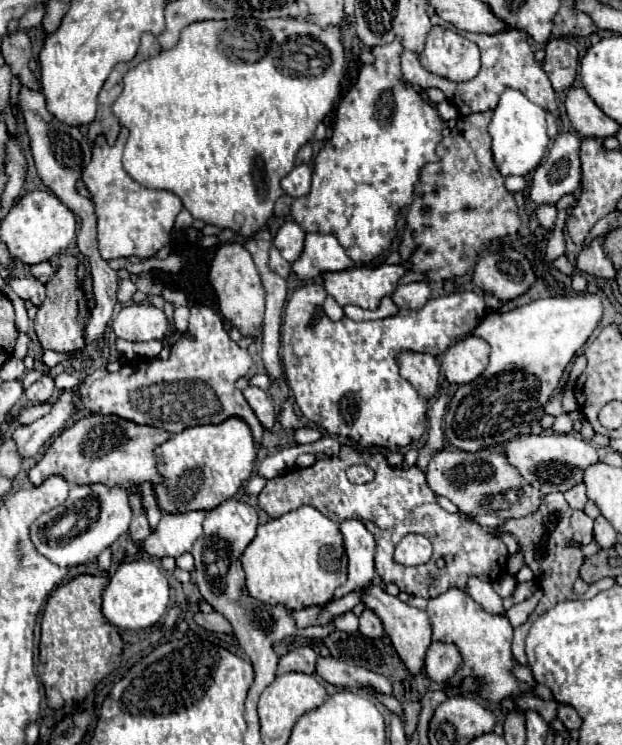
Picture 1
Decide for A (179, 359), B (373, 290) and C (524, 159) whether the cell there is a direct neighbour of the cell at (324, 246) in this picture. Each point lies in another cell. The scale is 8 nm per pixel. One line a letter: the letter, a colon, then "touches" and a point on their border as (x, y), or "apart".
A: apart
B: touches (338, 271)
C: apart

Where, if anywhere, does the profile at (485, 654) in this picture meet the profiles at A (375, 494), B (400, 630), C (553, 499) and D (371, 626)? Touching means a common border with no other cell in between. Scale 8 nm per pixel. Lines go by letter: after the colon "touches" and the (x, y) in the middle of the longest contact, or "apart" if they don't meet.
A: touches (446, 590)
B: touches (429, 624)
C: touches (511, 647)
D: apart

